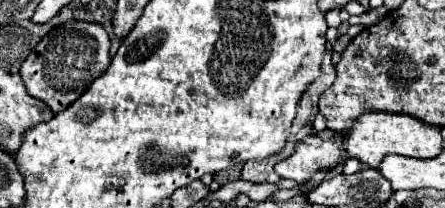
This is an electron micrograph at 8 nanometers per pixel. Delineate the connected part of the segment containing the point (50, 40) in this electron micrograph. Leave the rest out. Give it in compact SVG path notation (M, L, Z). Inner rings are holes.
M72 21L68 27L52 29L28 55L20 67L20 77L28 95L48 103L54 113L70 107L88 85L100 77L110 65L110 39L102 25Z

